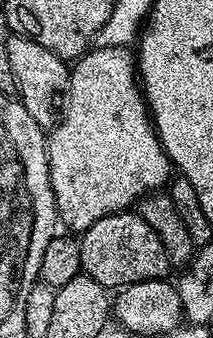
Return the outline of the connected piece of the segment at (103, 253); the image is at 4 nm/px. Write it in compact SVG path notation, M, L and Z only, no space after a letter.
M132 210L108 215L91 225L79 239L81 245L81 270L107 289L120 289L152 279L164 279L171 264L163 249L163 241L155 237L155 229Z

